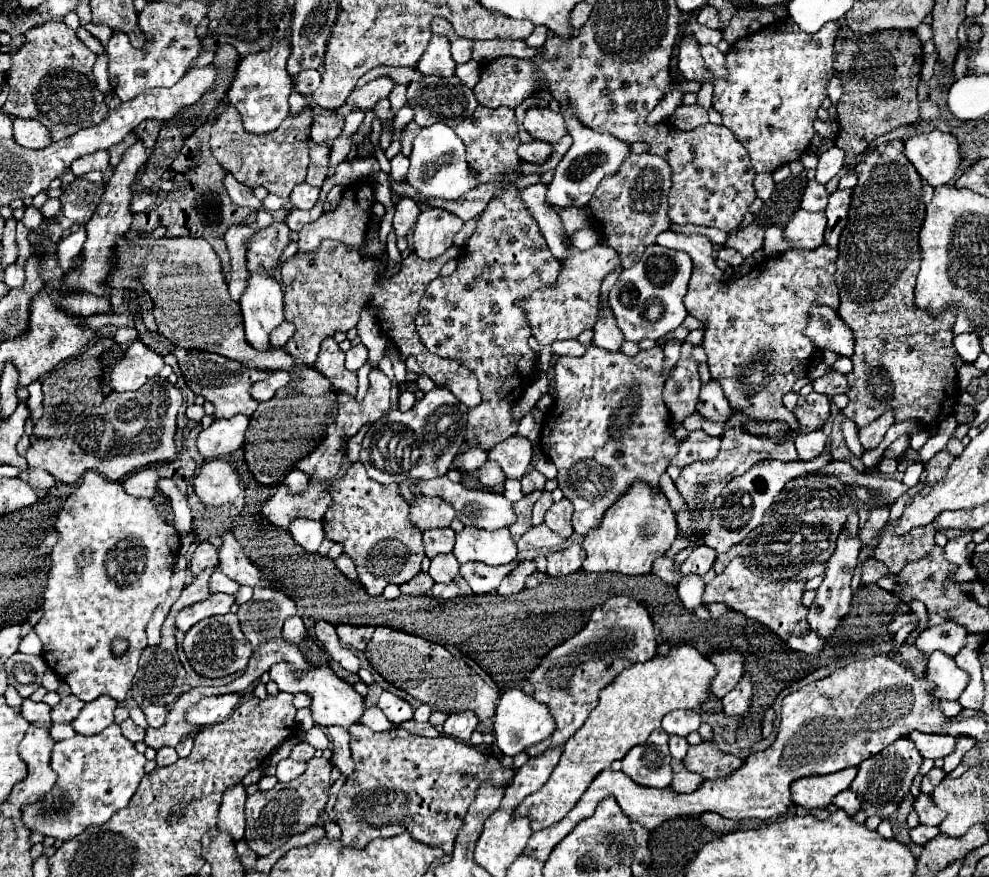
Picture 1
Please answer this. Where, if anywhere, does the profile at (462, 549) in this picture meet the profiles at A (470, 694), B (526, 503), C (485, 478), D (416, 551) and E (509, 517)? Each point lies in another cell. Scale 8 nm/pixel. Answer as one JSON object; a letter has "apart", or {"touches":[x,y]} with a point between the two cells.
{"A":"apart","B":{"touches":[511,536]},"C":"apart","D":"apart","E":{"touches":[486,529]}}

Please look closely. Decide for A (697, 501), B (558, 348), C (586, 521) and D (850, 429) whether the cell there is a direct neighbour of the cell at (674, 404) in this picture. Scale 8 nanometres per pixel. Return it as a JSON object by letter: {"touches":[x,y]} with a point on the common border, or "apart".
{"A":"apart","B":"apart","C":{"touches":[664,403]},"D":"apart"}

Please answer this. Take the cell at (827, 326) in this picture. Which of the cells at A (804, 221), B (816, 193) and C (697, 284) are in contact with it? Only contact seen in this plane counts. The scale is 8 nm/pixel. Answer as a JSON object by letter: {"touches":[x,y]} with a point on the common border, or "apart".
{"A":"apart","B":"apart","C":{"touches":[807,322]}}

